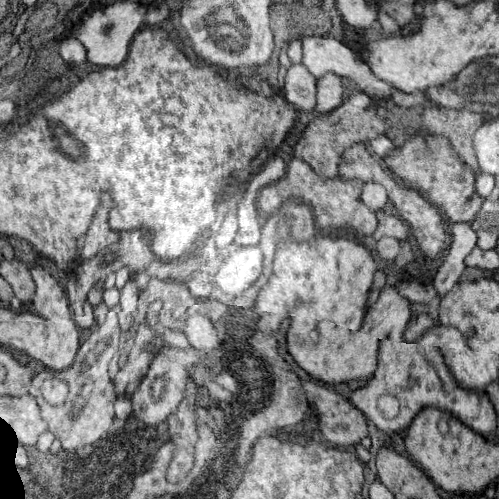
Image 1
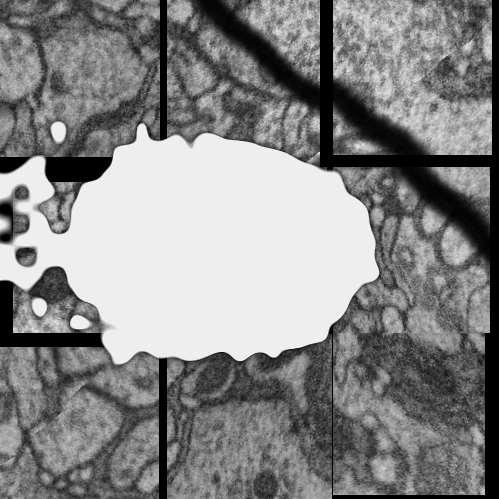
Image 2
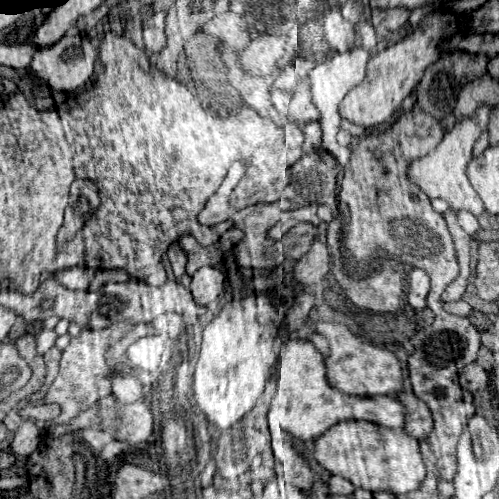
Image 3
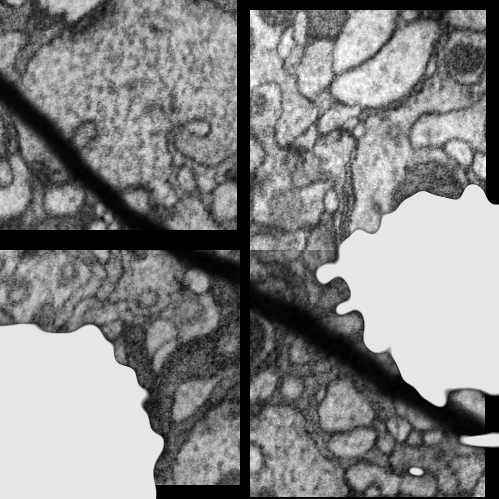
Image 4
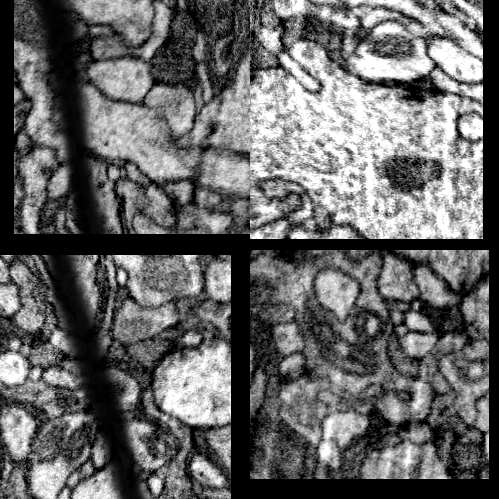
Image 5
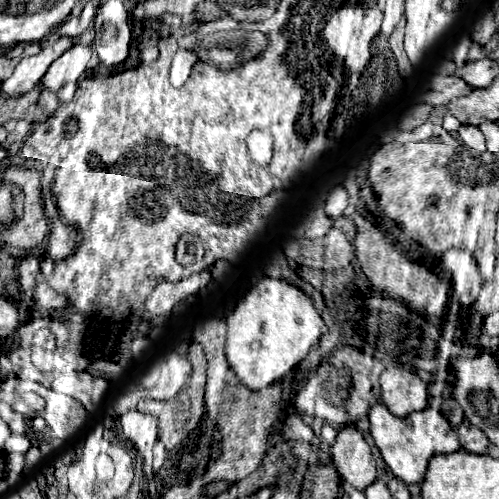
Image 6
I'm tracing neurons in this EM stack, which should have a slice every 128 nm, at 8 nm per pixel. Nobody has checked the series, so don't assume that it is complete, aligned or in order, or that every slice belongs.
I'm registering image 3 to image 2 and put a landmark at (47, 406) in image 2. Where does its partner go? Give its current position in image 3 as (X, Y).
(427, 460)

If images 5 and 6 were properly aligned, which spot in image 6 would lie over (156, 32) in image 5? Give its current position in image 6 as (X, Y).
(401, 55)

